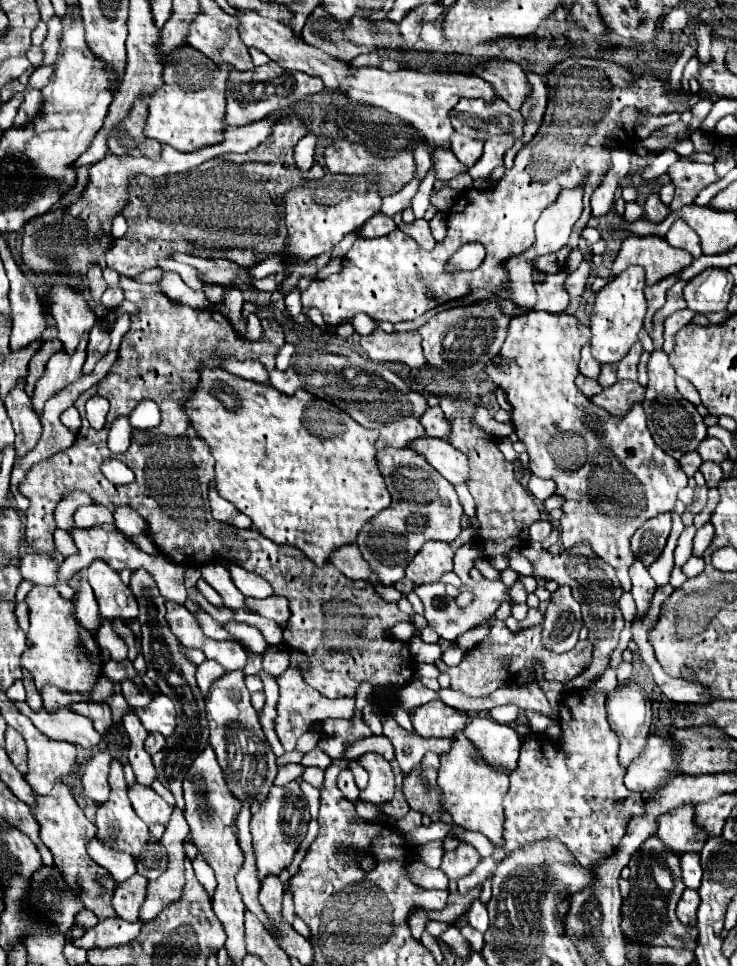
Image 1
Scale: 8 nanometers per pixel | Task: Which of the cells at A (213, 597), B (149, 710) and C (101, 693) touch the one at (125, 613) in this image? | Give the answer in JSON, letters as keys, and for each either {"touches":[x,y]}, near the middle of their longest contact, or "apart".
{"A":"apart","B":"apart","C":"apart"}

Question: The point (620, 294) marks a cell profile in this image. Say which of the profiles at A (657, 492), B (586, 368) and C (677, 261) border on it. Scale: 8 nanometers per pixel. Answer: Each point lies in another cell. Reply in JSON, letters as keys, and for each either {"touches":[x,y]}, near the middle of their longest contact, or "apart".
{"A":{"touches":[590,332]},"B":{"touches":[592,357]},"C":{"touches":[628,267]}}

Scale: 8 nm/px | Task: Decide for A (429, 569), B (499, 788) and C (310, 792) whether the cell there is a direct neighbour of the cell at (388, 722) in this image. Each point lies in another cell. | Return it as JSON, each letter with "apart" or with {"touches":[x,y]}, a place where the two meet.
{"A":"apart","B":{"touches":[450,749]},"C":"apart"}

